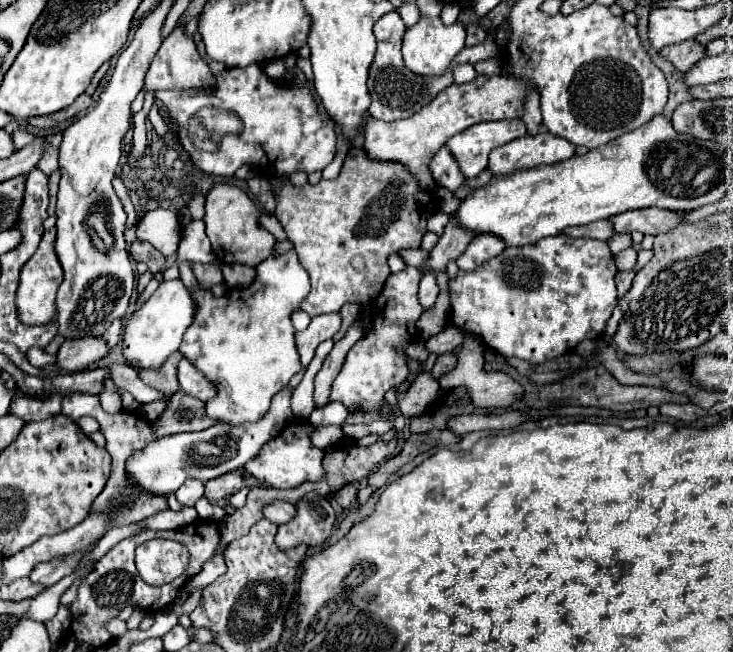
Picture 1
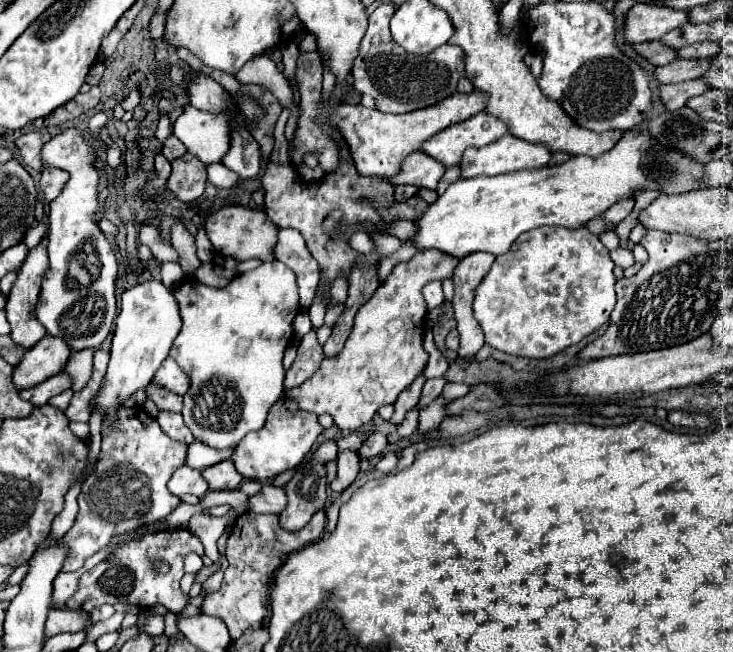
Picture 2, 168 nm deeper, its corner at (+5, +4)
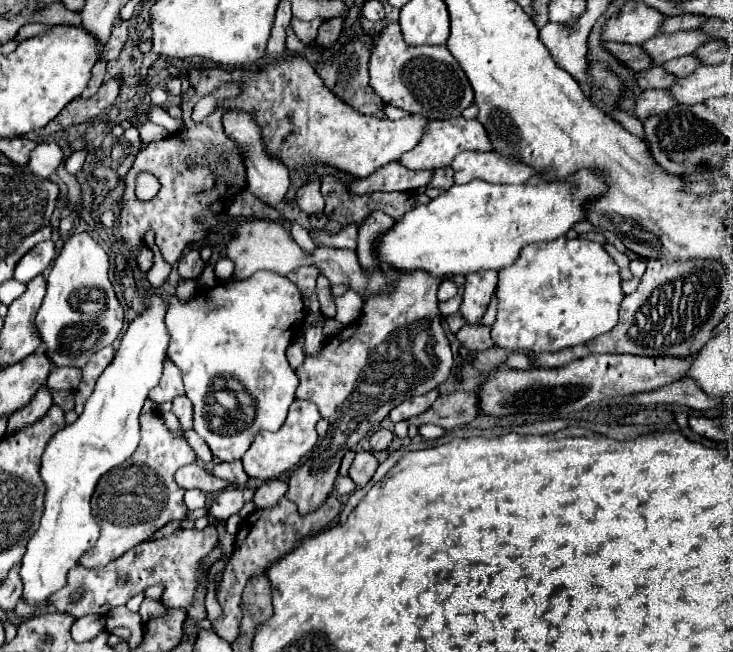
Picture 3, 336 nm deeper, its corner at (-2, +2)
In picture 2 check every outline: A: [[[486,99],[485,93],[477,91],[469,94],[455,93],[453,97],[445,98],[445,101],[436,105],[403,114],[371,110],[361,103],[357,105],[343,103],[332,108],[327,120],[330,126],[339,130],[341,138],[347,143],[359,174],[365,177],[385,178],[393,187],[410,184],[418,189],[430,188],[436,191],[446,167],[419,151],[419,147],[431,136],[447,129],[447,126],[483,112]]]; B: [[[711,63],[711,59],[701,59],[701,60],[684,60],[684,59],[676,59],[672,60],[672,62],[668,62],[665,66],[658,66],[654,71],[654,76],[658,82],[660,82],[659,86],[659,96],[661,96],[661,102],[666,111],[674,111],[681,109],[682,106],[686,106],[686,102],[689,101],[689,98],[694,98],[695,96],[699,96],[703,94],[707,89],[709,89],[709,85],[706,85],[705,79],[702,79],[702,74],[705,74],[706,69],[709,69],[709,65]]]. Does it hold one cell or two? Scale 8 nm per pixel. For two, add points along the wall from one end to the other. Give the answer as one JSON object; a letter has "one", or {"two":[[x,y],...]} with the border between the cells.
{"A":{"two":[[418,151],[412,151],[400,163],[397,172],[385,178]]},"B":{"two":[[701,77],[681,81],[661,85]]}}

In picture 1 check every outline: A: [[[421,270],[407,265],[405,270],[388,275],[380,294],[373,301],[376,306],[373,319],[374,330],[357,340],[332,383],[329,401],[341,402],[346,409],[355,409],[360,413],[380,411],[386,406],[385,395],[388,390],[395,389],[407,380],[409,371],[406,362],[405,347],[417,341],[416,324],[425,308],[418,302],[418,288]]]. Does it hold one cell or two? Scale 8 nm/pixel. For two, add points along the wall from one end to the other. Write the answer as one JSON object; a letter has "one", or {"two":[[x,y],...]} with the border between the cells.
{"A":"one"}

